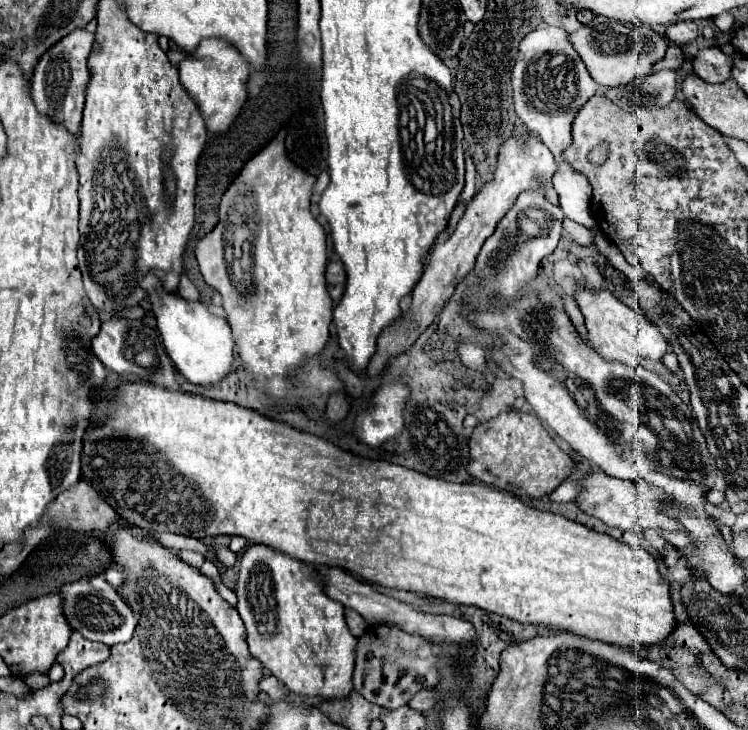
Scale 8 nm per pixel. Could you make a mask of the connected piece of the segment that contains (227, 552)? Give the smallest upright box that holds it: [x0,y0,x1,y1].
[212,538,236,566]

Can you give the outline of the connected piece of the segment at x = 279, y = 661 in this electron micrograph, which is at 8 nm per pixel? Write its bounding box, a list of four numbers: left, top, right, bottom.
[236,544,358,698]

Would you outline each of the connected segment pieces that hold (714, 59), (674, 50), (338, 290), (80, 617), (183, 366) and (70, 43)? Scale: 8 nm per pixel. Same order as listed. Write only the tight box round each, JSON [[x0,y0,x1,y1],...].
[[694,46,732,84],[654,44,686,70],[326,260,346,304],[60,576,138,646],[142,274,234,386],[32,28,96,134]]

